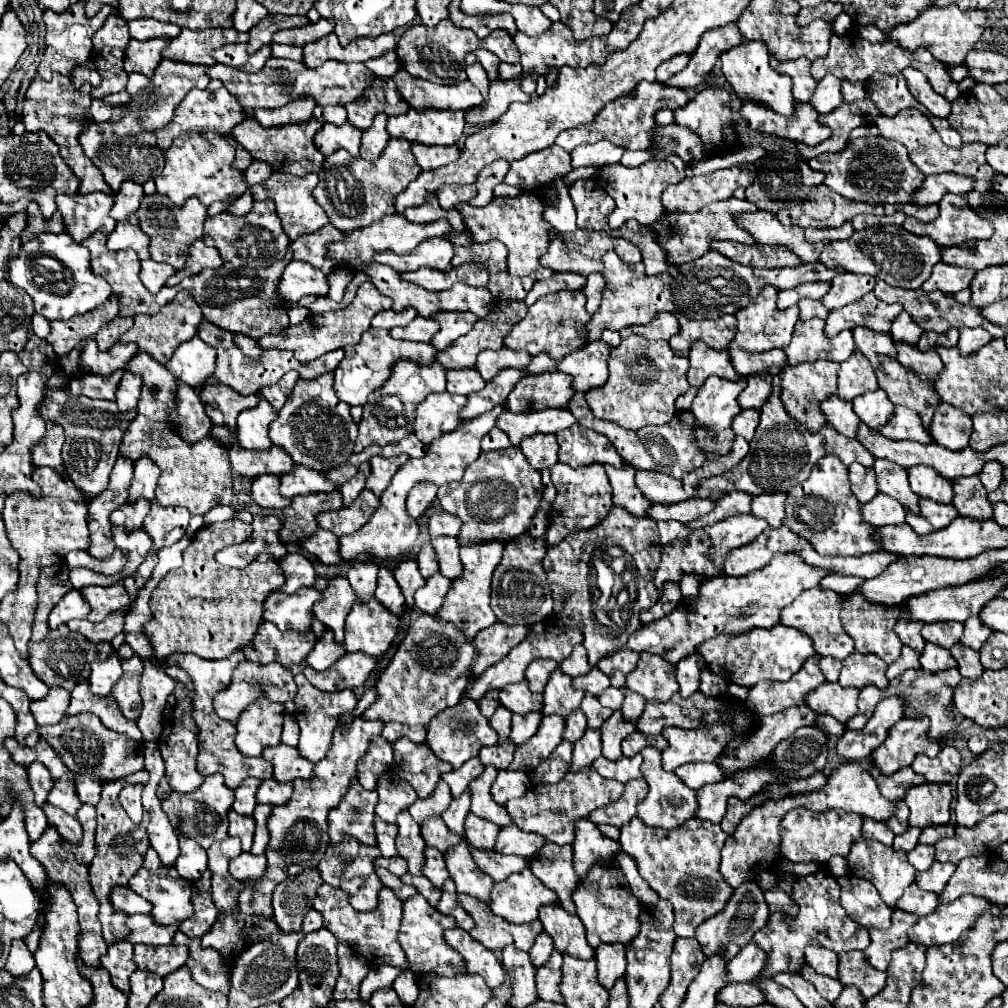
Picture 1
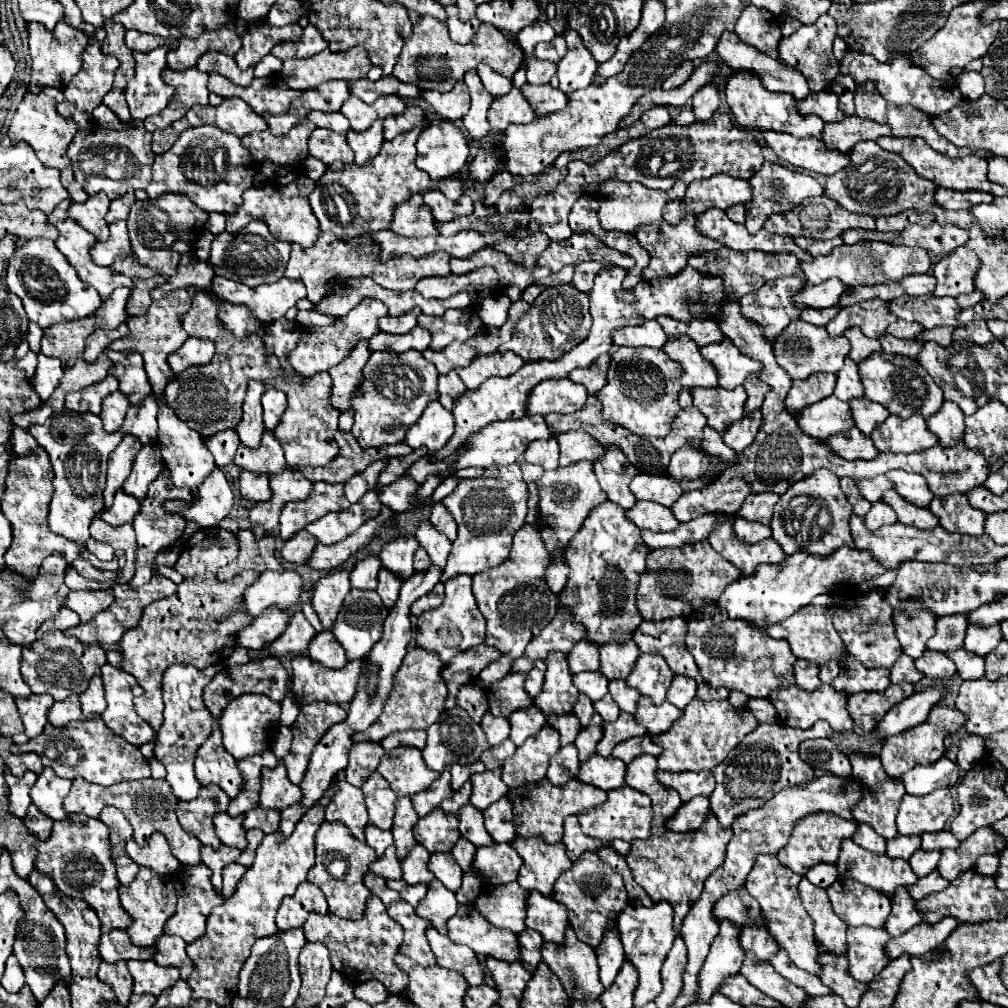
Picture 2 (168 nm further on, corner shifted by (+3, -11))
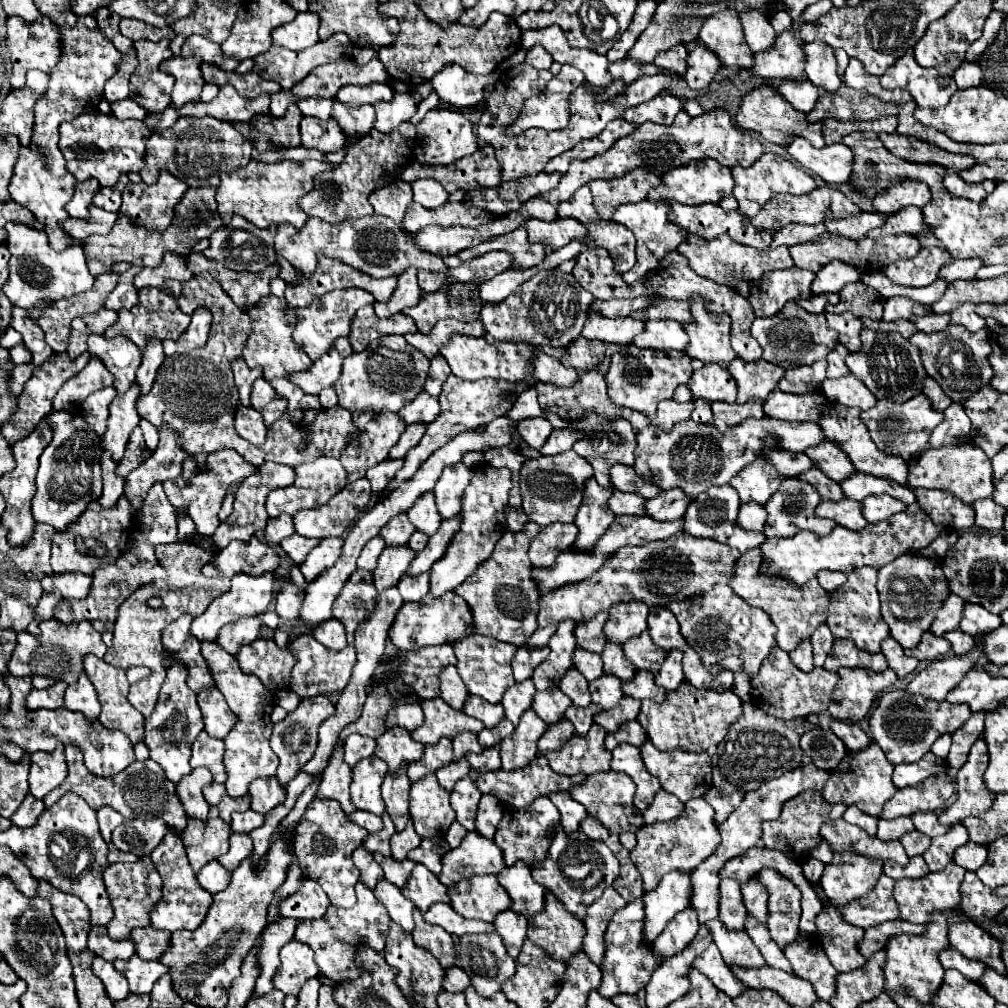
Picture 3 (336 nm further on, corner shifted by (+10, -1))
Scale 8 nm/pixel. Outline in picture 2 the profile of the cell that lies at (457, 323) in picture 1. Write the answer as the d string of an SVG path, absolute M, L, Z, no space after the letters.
M476 307L466 309L450 309L440 317L418 315L418 325L428 329L432 335L430 349L442 351L450 341L466 341L482 327L482 319L478 319Z

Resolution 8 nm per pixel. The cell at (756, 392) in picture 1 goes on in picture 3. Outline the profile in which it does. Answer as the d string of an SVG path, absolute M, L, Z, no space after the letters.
M739 357L735 361L731 361L731 365L727 369L739 387L737 403L747 403L753 397L765 401L767 395L777 387L779 379L785 373L783 367L769 363L765 359L755 361L755 363L747 363Z

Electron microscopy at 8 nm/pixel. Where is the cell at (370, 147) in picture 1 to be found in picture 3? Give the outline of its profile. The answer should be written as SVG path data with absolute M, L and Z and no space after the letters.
M335 101L333 105L333 119L341 125L347 139L353 137L367 137L375 123L375 109L373 105L363 105L359 109L349 109Z

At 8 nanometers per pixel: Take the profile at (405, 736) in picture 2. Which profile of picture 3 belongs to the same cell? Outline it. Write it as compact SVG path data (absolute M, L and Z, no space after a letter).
M399 703L395 709L387 713L387 727L403 727L413 731L415 727L423 725L423 709L419 703Z

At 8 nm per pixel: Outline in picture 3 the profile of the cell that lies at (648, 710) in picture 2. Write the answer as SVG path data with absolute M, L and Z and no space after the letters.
M637 671L635 677L633 677L633 681L629 681L629 683L623 685L623 695L635 697L639 701L651 699L655 703L661 703L663 697L665 697L665 693L667 691L661 689L661 687L657 687L655 681L653 681L653 675L647 673L647 671Z

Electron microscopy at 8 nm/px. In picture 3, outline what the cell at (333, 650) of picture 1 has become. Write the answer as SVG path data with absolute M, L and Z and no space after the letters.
M331 619L331 621L323 621L319 623L311 635L321 643L325 645L327 649L333 649L333 651L341 651L347 647L347 641L345 641L345 629L339 621Z

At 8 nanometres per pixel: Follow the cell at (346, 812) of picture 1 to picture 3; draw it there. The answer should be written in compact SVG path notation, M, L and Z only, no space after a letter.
M339 745L335 747L335 753L331 755L329 765L321 773L317 797L319 799L337 799L345 815L351 815L355 811L355 805L349 797L349 785L351 785L351 769L345 765L343 747Z

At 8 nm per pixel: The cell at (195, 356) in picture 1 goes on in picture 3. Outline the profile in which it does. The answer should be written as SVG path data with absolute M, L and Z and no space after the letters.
M203 307L195 309L195 313L191 315L191 323L187 327L187 333L183 333L183 337L179 337L175 341L163 341L165 355L185 353L189 349L201 347L207 341L209 327L211 327L211 311L203 309Z

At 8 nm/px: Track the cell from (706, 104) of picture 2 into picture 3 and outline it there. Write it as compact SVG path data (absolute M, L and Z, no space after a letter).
M697 45L687 59L687 73L683 75L683 79L687 81L687 85L693 91L701 91L707 89L713 81L713 75L719 71L721 63L715 57L715 53L711 53L707 47Z

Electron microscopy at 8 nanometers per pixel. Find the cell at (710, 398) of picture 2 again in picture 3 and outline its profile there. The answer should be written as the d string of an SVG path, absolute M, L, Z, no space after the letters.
M705 365L699 371L695 371L687 387L693 399L705 399L707 403L735 403L737 397L735 379L729 375L727 369L721 369L719 365Z

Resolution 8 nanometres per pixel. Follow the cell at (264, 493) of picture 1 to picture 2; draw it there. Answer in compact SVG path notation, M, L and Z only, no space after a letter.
M241 470L239 475L239 490L247 500L258 503L262 499L270 499L269 476Z

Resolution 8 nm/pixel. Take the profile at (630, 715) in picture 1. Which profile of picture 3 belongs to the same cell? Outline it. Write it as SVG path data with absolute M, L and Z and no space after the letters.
M611 643L605 645L601 657L603 657L605 673L613 673L615 677L619 677L621 683L631 681L631 677L635 675L635 667L623 657L621 645L611 645Z

